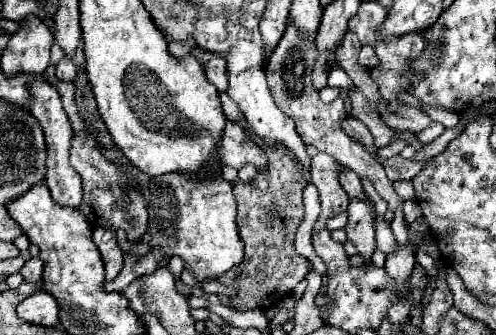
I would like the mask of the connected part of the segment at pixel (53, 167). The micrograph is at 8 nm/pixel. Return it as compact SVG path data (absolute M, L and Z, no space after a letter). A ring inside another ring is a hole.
M36 80L30 84L30 112L38 118L40 126L44 128L44 136L46 136L46 144L48 144L48 160L46 160L46 186L50 188L50 194L54 198L54 202L58 202L60 206L70 206L70 208L78 208L82 202L82 180L80 176L74 172L74 168L68 162L68 150L70 150L70 138L74 136L72 126L68 122L68 116L62 108L60 102L60 94L56 92L56 88L44 80Z

